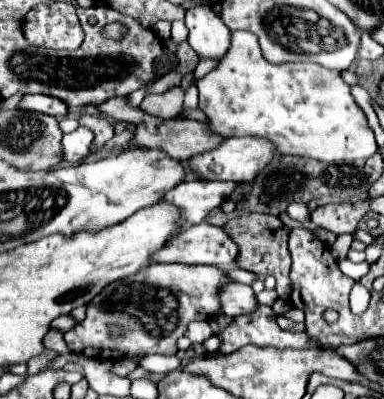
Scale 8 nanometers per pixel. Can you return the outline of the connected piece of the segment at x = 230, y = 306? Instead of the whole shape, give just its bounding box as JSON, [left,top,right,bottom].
[220,283,256,315]

